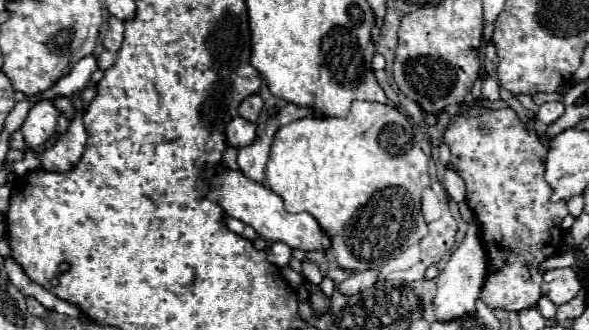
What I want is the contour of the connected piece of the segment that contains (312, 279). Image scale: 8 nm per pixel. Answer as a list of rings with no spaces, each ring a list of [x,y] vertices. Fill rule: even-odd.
[[[306,260],[306,262],[302,262],[302,266],[304,266],[304,278],[310,282],[310,284],[314,284],[314,286],[318,286],[320,282],[322,282],[322,272],[310,262],[310,260]]]

